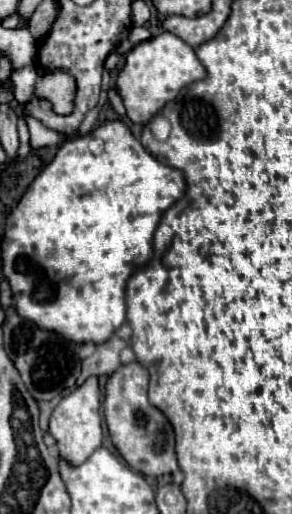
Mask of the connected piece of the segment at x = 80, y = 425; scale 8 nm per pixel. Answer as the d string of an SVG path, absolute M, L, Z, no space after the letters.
M89 377L81 387L77 387L71 395L63 397L55 407L49 419L49 433L57 441L59 459L67 459L67 463L83 463L91 451L101 445L103 431L99 419L99 381L97 377Z

